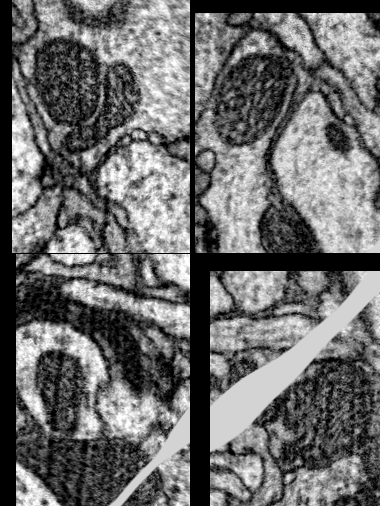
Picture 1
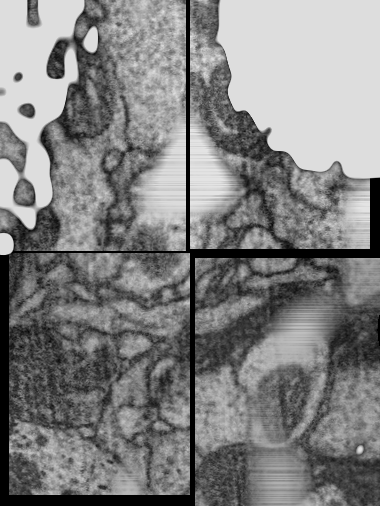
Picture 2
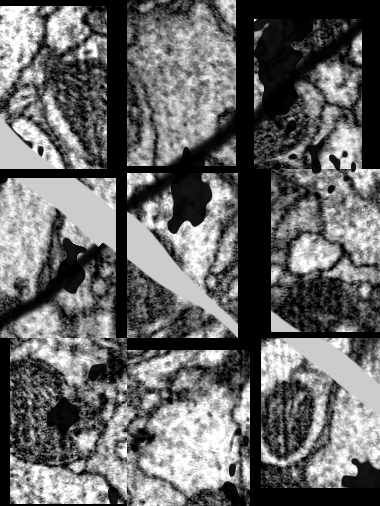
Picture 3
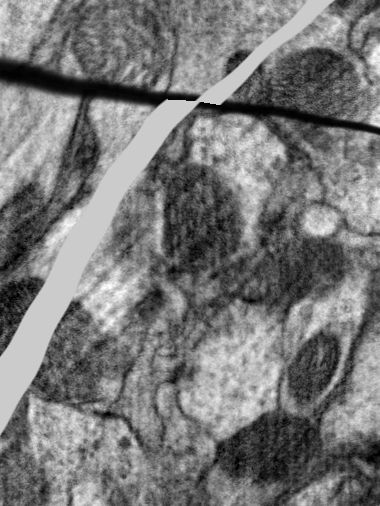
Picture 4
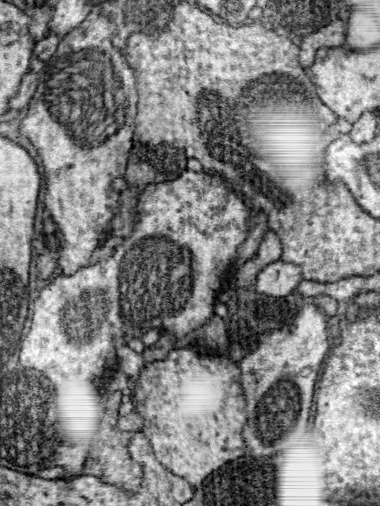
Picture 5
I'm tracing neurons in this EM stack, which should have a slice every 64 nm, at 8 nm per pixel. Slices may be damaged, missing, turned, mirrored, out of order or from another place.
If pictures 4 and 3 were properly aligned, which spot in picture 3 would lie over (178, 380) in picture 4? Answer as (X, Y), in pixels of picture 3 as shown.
(136, 447)

